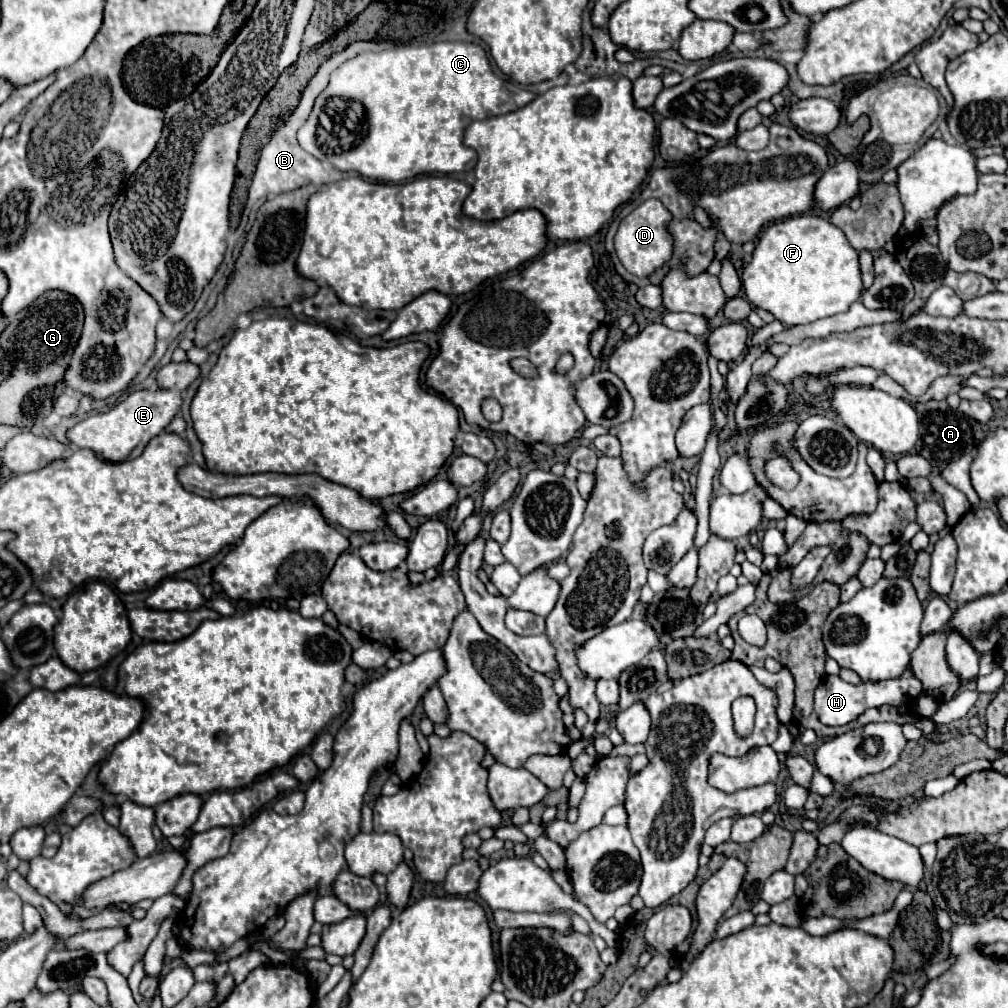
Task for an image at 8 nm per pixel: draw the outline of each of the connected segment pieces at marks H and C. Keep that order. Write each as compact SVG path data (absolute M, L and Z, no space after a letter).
M826 676L814 692L814 702L816 702L816 714L822 724L844 726L844 724L856 720L868 708L876 708L882 704L902 706L904 702L910 702L910 700L918 698L920 694L922 694L922 682L914 676L882 680L882 682L860 682L860 684L848 684L840 676Z
M436 42L436 44L428 44L428 46L414 46L414 44L406 44L406 46L398 46L394 50L384 50L384 52L366 52L360 54L348 62L344 62L338 70L334 70L330 84L326 86L326 90L318 96L314 110L308 118L308 122L298 130L298 142L300 146L310 152L312 156L316 156L318 160L330 162L334 168L338 170L352 170L362 174L364 178L374 178L374 180L388 180L388 182L402 182L402 180L410 180L414 176L420 174L454 174L454 172L468 172L474 168L474 162L478 160L478 154L464 146L464 130L468 128L468 124L472 124L474 120L484 120L490 116L498 116L498 114L508 114L512 110L518 110L522 106L526 106L528 102L534 100L534 94L522 88L514 88L508 80L498 78L492 72L492 66L488 62L486 50L474 42Z

